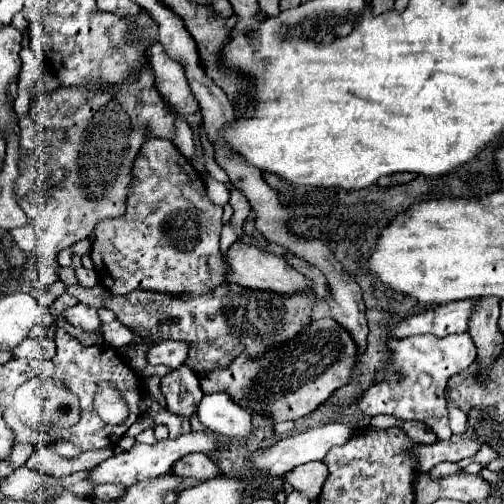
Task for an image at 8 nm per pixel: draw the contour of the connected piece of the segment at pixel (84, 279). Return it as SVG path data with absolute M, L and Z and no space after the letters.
M84 267L76 269L76 277L79 282L84 287L93 287L99 283L98 274L94 269L86 269Z

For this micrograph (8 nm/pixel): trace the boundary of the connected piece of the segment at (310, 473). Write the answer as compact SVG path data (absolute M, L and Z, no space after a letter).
M308 462L304 466L294 468L292 472L282 474L282 478L298 492L306 494L310 500L316 500L320 494L320 488L324 484L328 476L326 466L322 466L322 462Z

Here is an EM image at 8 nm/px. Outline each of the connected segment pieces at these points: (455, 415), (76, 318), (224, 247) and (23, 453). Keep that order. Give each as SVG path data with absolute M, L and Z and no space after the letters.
M448 402L448 410L450 410L450 428L456 436L462 436L466 432L466 422L468 422L468 416L464 412L458 410L456 404Z
M76 304L72 308L66 308L62 312L64 320L70 322L72 326L80 326L82 330L100 330L100 318L96 314L96 308L88 304Z
M226 224L226 226L222 228L222 236L220 236L220 250L222 250L222 252L228 252L228 246L232 246L234 242L236 242L236 234L234 234L232 226Z
M18 444L18 446L12 448L12 452L10 452L10 456L6 460L10 462L12 468L20 468L30 458L32 452L34 452L32 444Z

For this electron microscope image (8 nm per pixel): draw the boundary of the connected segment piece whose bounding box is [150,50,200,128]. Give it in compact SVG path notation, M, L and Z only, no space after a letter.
M164 50L158 54L150 54L150 62L156 74L156 88L182 114L182 118L188 120L190 126L200 128L200 114L198 114L198 102L186 82L186 74L180 62L174 62Z

